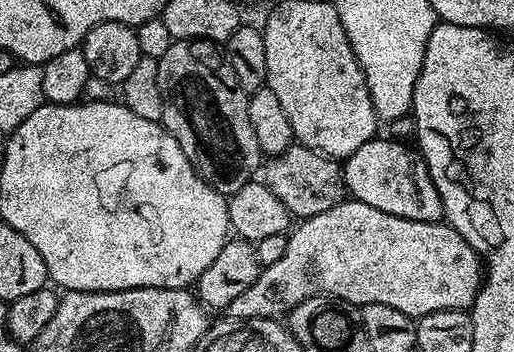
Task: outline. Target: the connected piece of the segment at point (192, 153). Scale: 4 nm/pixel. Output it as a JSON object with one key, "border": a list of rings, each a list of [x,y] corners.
{"border":[[[179,40],[157,61],[159,90],[163,94],[160,123],[183,146],[183,154],[187,154],[194,170],[228,198],[258,175],[263,153],[247,114],[249,93],[239,86],[229,61],[213,48],[208,40]]]}

